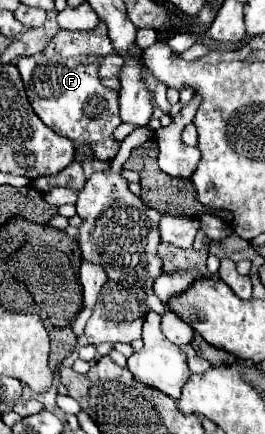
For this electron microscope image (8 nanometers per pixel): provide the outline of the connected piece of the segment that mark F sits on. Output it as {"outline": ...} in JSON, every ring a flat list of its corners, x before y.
{"outline":[[100,20,100,24,92,30,78,30,78,32,60,30,50,40,50,44,46,46,46,50,42,54,20,58,16,64,20,70,20,76,24,80,28,100,30,100,34,112,38,114,38,118,44,124,48,124,48,128,52,128,58,136,66,136,70,140,76,140,74,146,84,144,84,142,92,144,98,160,112,160,120,148,118,142,114,142,114,138,112,138,112,132,122,122,118,116,118,92,104,88,98,78,98,64,100,64,102,56,108,56,110,52,116,52,116,50,110,44,106,24,102,24,102,20]]}

